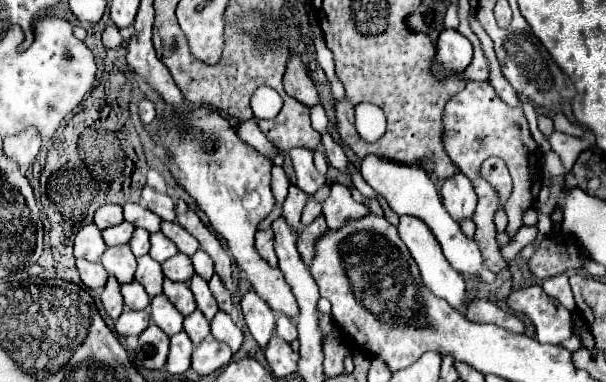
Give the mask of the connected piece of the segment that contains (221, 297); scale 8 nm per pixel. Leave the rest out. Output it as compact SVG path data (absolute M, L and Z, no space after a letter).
M214 274L208 284L210 284L210 288L212 288L212 294L216 296L216 302L220 304L220 310L230 312L230 308L232 308L232 294L230 294L230 290L222 284L220 276Z

